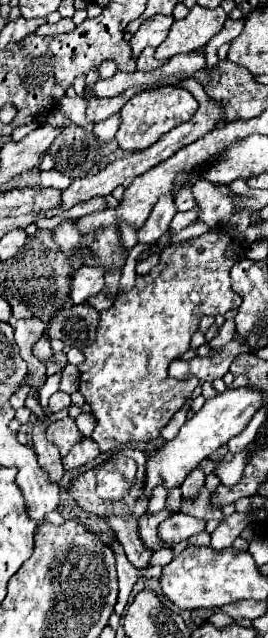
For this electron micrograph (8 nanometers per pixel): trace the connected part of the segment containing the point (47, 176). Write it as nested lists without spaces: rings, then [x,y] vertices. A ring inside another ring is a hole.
[[[56,170],[41,171],[40,184],[45,187],[57,188],[61,191],[67,189],[72,180]]]

